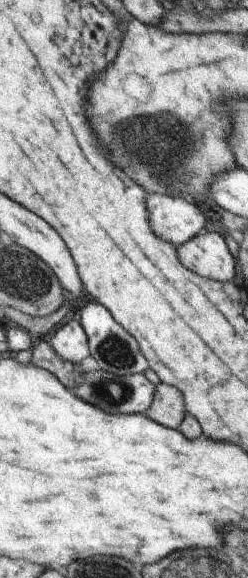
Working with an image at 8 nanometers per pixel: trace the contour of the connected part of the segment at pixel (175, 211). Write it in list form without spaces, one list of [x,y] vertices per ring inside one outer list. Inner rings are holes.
[[[148,194],[146,212],[152,232],[172,244],[186,242],[205,228],[206,224],[198,204],[186,202],[183,198]]]

